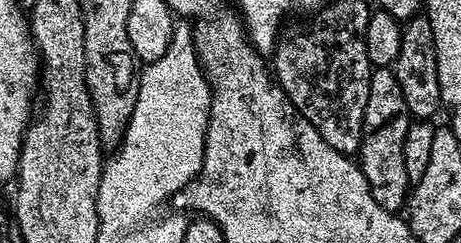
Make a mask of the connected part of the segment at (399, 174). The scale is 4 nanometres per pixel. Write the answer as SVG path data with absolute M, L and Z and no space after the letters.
M378 67L370 74L370 85L374 89L374 97L368 97L368 107L364 115L364 127L374 133L374 137L382 137L386 141L386 133L390 133L390 145L362 145L360 150L360 168L364 179L368 179L368 187L372 191L372 199L380 203L390 213L398 213L407 204L412 192L412 182L408 179L408 167L404 167L404 149L398 149L394 141L404 141L408 135L408 127L412 120L408 103L403 99L400 83L396 79L393 68Z

